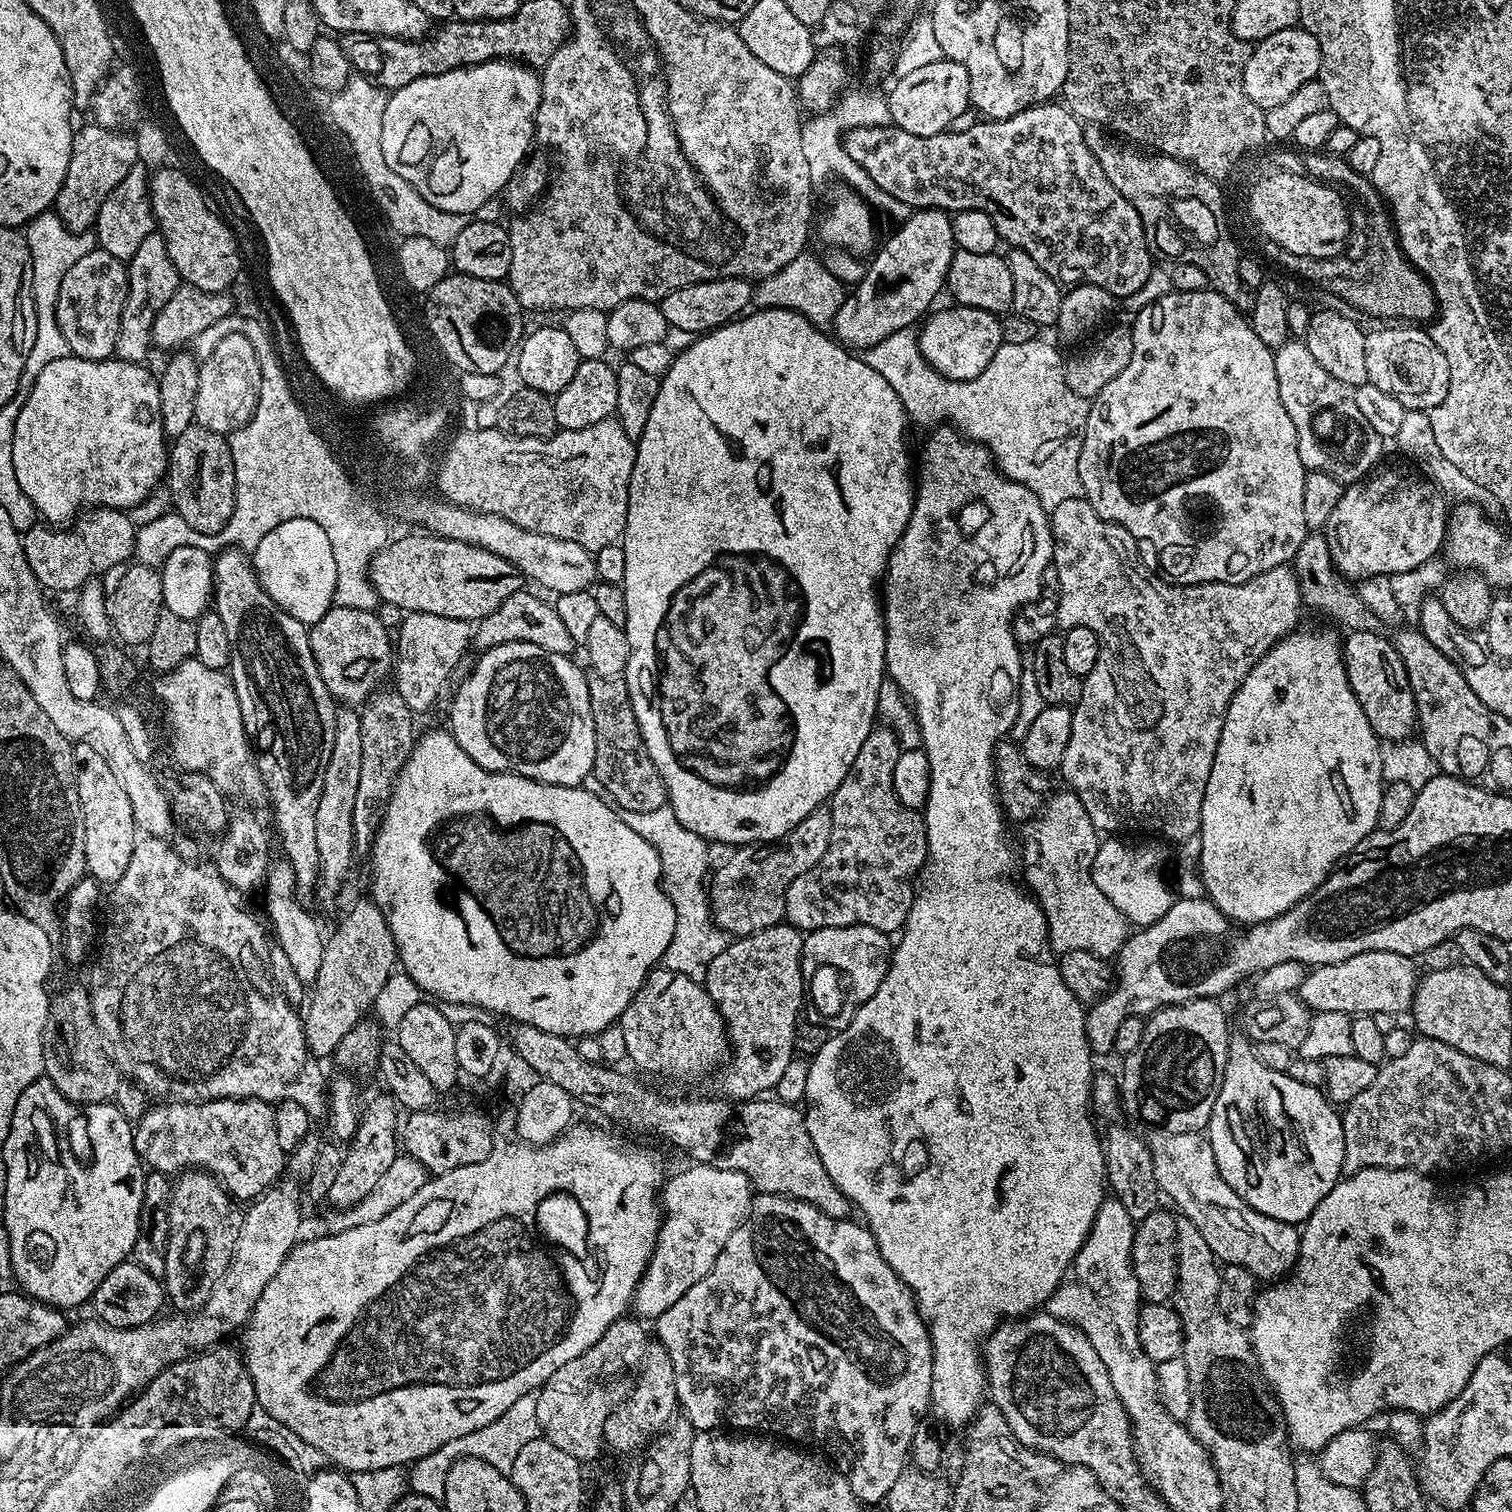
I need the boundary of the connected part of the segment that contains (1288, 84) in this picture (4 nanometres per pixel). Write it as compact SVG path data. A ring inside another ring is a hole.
M1297 26L1278 30L1278 34L1270 34L1270 38L1259 41L1249 51L1244 71L1246 94L1250 94L1250 98L1254 98L1254 102L1265 110L1278 106L1286 102L1286 98L1290 98L1298 86L1319 77L1320 68L1326 64L1324 56L1325 49L1305 28Z

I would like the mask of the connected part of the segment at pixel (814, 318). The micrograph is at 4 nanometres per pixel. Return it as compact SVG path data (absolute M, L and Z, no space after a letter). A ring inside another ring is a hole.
M805 254L794 258L794 262L786 262L782 270L759 281L754 288L754 304L757 309L789 308L824 330L838 314L845 295L843 282L818 257Z

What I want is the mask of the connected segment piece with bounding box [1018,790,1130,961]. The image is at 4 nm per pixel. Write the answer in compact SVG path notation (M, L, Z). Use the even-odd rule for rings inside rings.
M1070 790L1053 791L1040 815L1033 816L1023 825L1018 840L1022 857L1022 872L1028 879L1026 888L1035 896L1048 923L1048 942L1053 953L1086 950L1098 958L1111 961L1120 955L1120 947L1128 941L1130 925L1124 916L1098 890L1092 877L1094 858L1100 849L1101 837L1096 831L1086 806Z

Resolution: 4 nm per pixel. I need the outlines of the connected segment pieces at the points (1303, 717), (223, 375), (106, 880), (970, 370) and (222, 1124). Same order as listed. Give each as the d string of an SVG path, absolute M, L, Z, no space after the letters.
M1293 630L1284 636L1246 674L1239 690L1234 694L1224 715L1222 738L1214 754L1214 766L1210 766L1210 782L1206 782L1206 794L1202 798L1202 818L1199 836L1202 842L1199 877L1207 888L1207 899L1228 921L1240 926L1251 926L1272 920L1278 914L1290 910L1304 896L1309 896L1327 876L1376 828L1378 805L1382 803L1385 786L1382 774L1382 743L1370 726L1344 669L1344 654L1341 641L1332 632L1300 632Z
M240 333L222 338L210 354L203 357L200 366L200 377L198 378L198 394L194 398L194 420L201 424L206 430L231 434L238 431L244 424L251 422L252 416L256 413L258 398L260 397L260 363L258 354L250 342Z
M76 744L72 753L74 767L76 767L76 789L84 819L84 853L86 854L84 867L91 879L101 885L111 886L118 878L122 878L122 874L126 874L126 866L130 866L130 854L134 854L134 846L138 839L134 810L130 810L130 798L126 798L118 778L110 771L110 762L106 762L106 758L102 758L102 754L94 750L94 746Z
M951 307L944 308L941 312L933 311L919 325L920 349L926 362L930 362L930 366L934 366L934 370L946 378L951 380L978 378L978 374L982 374L982 370L990 366L994 354L998 354L1000 345L1005 343L1006 336L1000 329L1001 317L997 313L977 308Z
M233 1098L230 1100L206 1100L203 1102L160 1102L157 1108L154 1108L154 1106L149 1107L143 1118L134 1124L132 1141L136 1147L136 1153L142 1157L143 1163L151 1171L179 1174L185 1170L200 1169L210 1172L237 1201L251 1202L257 1196L263 1196L269 1188L273 1187L281 1179L280 1171L283 1173L286 1168L286 1153L282 1150L282 1146L278 1146L278 1130L274 1126L275 1117L275 1107L266 1100L238 1100Z

